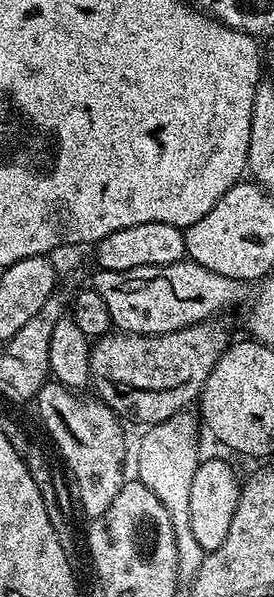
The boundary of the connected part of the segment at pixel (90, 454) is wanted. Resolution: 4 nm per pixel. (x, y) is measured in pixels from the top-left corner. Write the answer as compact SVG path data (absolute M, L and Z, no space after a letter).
M51 379L41 387L37 398L39 417L47 428L49 436L55 440L65 464L71 468L75 481L79 484L79 505L87 519L105 515L109 503L117 499L125 480L123 460L127 457L127 441L123 438L120 418L108 405L94 396L83 397L82 392L66 389L58 381Z

